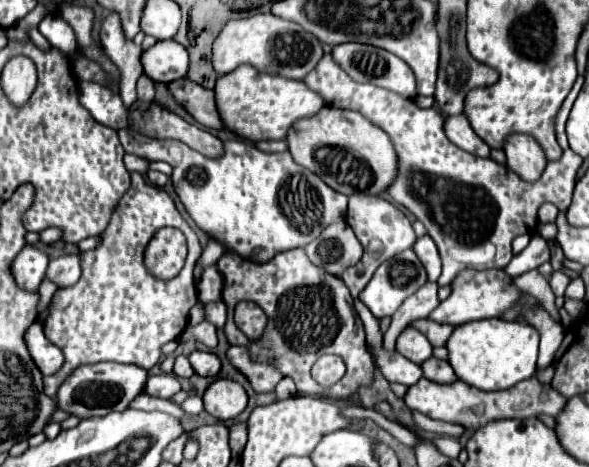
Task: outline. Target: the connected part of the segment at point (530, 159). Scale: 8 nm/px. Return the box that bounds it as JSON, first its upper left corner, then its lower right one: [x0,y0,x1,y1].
[503,133,546,181]

